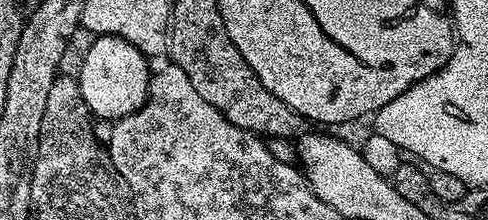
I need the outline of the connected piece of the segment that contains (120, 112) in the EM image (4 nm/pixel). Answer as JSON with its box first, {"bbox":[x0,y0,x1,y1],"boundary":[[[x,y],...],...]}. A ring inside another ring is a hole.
{"bbox":[77,35,152,120],"boundary":[[[100,35],[90,40],[91,48],[83,55],[77,78],[81,97],[96,120],[124,119],[143,107],[151,84],[152,68],[147,68],[148,56],[141,54],[131,43],[116,35]]]}

